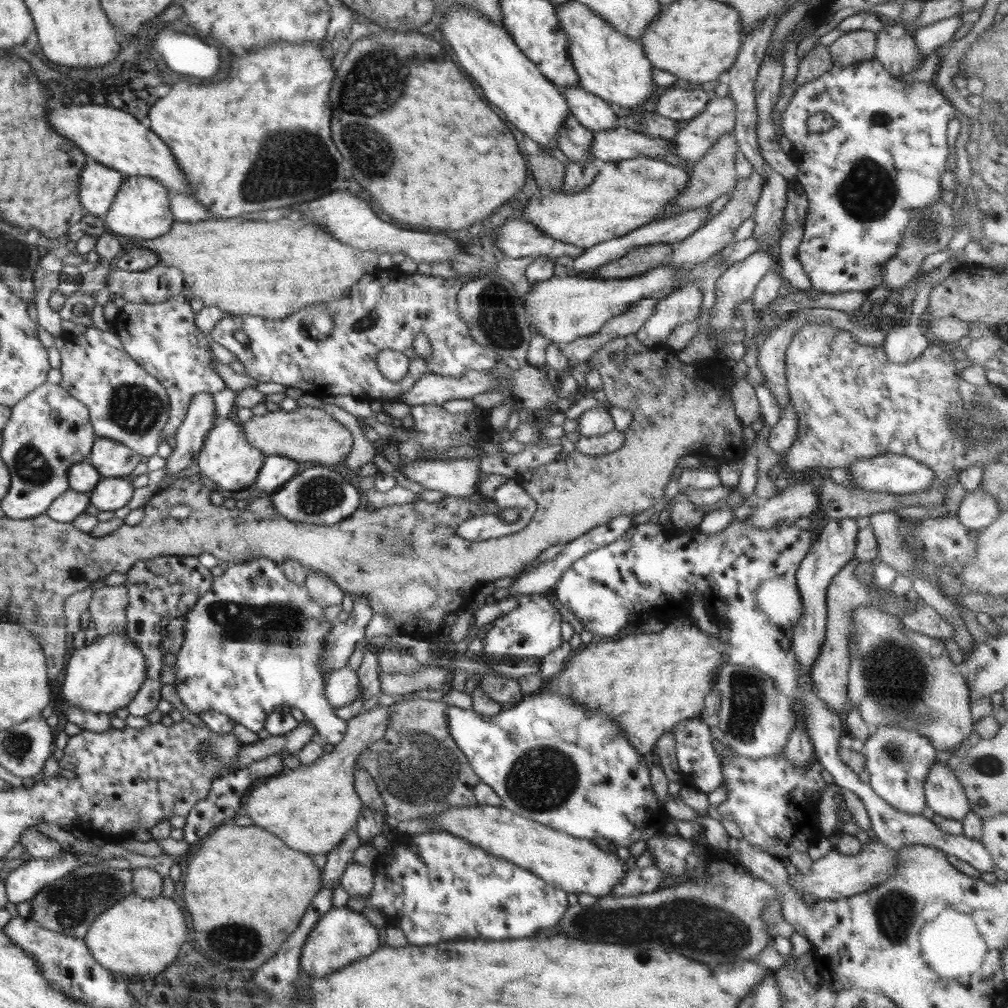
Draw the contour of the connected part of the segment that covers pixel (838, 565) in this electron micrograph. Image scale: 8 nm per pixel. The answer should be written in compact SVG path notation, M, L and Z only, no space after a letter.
M830 519L820 535L813 541L810 550L799 564L795 577L800 591L802 612L794 625L791 639L799 667L805 677L810 677L813 662L817 659L826 634L827 590L831 580L855 558L855 548L859 533L856 519Z

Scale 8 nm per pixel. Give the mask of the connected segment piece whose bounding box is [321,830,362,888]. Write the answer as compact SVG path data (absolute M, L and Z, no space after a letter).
M356 830L350 831L344 840L327 854L326 864L321 870L321 888L331 884L339 886L342 873L346 870L347 864L353 860L354 851L361 845Z

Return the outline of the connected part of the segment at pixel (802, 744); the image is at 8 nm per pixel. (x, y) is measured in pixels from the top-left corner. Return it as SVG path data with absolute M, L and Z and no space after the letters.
M794 699L790 708L794 713L794 729L781 753L797 771L803 773L810 768L810 764L814 764L816 754L814 753L814 744L810 742L808 733L806 733L804 705L798 699Z

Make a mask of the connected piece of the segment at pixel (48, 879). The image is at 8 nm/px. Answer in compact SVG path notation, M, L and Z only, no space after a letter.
M66 851L50 860L31 859L5 874L4 886L9 902L16 905L28 902L47 884L66 876L69 872L74 872L75 868L82 865L77 855Z

